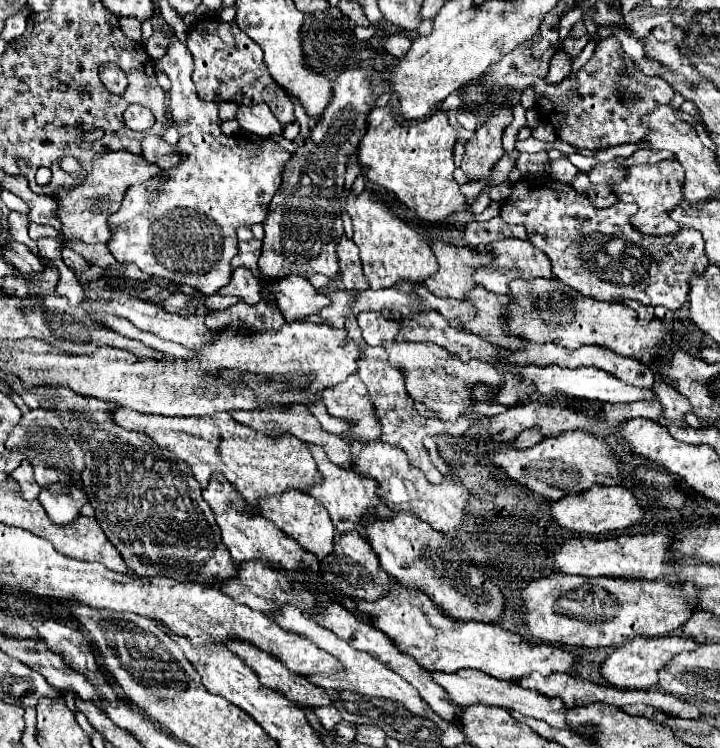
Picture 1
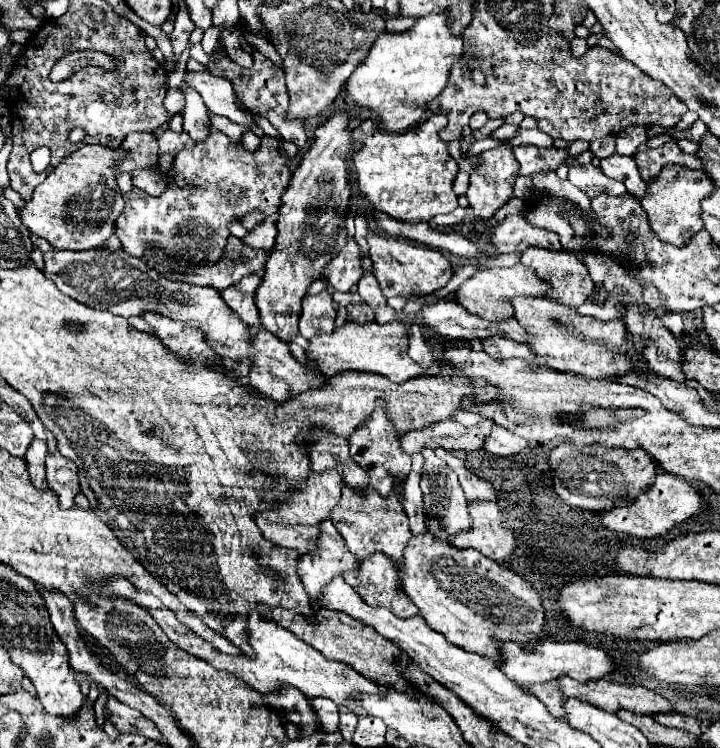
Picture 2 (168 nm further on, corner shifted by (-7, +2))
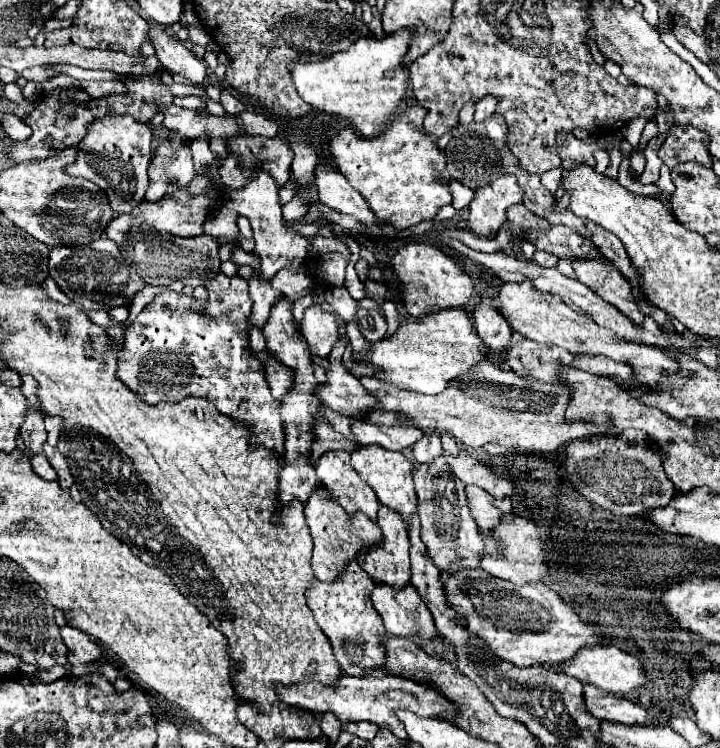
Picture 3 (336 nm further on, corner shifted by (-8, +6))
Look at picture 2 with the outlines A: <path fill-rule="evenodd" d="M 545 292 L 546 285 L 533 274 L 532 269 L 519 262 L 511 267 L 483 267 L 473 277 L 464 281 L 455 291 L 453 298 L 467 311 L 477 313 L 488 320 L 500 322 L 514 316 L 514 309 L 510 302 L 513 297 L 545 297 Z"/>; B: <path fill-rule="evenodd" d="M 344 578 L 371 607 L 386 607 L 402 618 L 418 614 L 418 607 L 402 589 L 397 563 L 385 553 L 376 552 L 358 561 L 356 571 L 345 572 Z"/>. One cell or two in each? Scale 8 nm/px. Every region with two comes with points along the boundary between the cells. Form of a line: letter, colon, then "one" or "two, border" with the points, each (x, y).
A: one
B: one

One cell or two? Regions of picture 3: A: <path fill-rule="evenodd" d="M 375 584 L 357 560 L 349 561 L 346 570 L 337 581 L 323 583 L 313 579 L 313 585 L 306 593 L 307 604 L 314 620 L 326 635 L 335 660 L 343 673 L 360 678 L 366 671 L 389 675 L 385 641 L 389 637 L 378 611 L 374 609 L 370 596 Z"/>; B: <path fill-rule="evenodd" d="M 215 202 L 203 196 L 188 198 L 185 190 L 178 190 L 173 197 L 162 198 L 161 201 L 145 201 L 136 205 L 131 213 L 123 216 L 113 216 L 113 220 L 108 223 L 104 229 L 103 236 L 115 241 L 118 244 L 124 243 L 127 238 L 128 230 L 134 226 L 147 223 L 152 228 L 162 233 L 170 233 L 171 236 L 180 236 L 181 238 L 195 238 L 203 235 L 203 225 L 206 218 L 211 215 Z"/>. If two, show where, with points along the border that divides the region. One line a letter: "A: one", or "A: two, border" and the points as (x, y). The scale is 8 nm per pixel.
A: one
B: one

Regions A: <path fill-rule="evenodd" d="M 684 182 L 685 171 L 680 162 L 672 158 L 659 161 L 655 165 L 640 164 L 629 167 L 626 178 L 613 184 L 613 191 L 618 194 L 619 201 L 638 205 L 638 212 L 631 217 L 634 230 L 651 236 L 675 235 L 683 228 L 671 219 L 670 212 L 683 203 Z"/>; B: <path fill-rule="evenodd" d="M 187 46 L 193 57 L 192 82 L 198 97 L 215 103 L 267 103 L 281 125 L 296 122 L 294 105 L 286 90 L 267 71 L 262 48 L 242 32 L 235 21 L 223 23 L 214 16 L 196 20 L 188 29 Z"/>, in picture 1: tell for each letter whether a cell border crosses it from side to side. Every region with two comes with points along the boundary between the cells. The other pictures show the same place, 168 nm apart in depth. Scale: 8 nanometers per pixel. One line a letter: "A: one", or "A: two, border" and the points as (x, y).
A: one
B: one

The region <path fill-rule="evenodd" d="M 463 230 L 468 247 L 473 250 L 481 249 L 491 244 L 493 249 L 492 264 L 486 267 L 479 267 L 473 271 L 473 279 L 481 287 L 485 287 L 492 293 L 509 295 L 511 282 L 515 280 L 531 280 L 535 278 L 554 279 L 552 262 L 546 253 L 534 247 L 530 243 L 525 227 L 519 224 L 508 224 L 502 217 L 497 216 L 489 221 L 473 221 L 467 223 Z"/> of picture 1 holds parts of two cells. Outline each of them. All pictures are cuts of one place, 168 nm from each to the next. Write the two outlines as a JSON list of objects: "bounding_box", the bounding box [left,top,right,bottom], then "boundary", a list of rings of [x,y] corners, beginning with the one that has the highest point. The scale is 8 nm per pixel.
[{"bounding_box":[463,216,529,250],"boundary":[[[497,216],[489,221],[473,221],[467,223],[463,230],[468,247],[473,250],[481,249],[502,239],[521,239],[528,241],[529,237],[525,227],[519,224],[508,224],[502,217]]]},{"bounding_box":[473,239,554,295],"boundary":[[[502,239],[491,244],[493,249],[492,264],[486,267],[479,267],[473,271],[473,279],[481,287],[485,287],[492,293],[509,295],[511,282],[515,280],[531,280],[535,278],[554,279],[552,262],[546,253],[534,247],[530,240]]]}]

